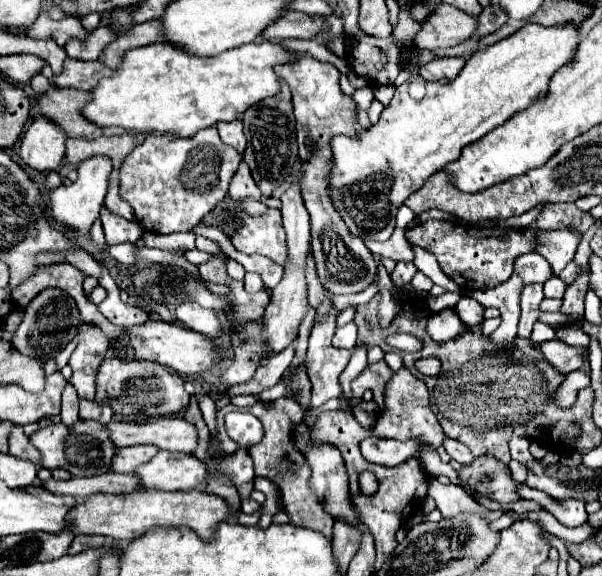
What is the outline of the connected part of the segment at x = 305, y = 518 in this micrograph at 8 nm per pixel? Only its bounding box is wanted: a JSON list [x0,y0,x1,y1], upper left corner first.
[245,397,333,539]

